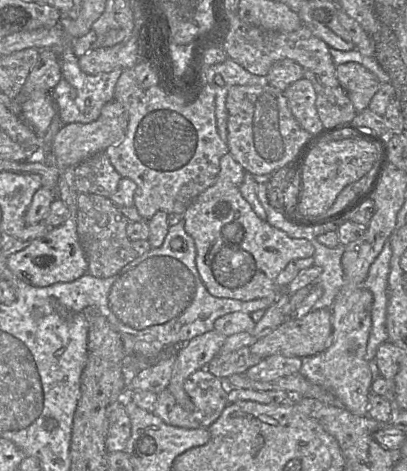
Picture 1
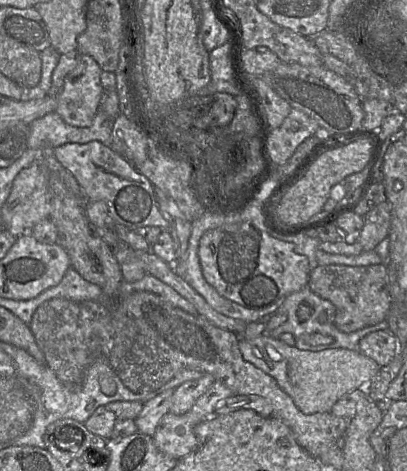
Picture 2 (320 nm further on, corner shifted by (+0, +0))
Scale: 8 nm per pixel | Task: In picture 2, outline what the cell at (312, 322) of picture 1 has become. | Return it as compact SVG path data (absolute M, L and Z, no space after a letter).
M384 263L368 266L317 265L310 272L308 286L335 306L334 325L344 333L355 332L386 320L391 307L388 272Z

